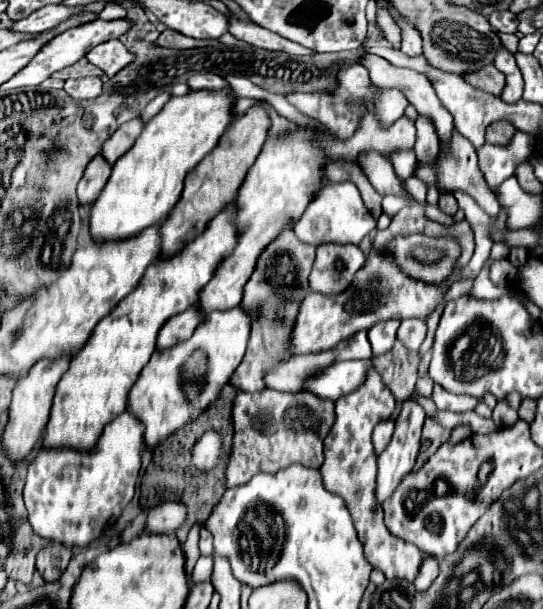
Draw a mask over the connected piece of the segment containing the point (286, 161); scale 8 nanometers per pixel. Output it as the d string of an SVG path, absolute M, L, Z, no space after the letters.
M365 115L357 133L347 141L341 141L331 135L319 137L303 129L287 137L267 139L257 161L247 171L247 177L235 197L237 245L233 253L229 253L229 257L221 261L221 265L217 267L217 273L213 273L213 279L205 285L205 289L201 289L201 295L195 307L201 309L203 315L209 315L213 309L231 309L241 303L243 285L253 273L253 267L261 249L269 245L283 229L293 229L293 225L299 221L301 213L309 205L313 193L319 189L323 169L329 159L343 157L347 161L357 161L357 155L369 149L389 155L389 151L393 151L395 147L411 149L413 143L415 143L415 123L409 117L401 117L389 129L383 129L379 127L373 115Z

